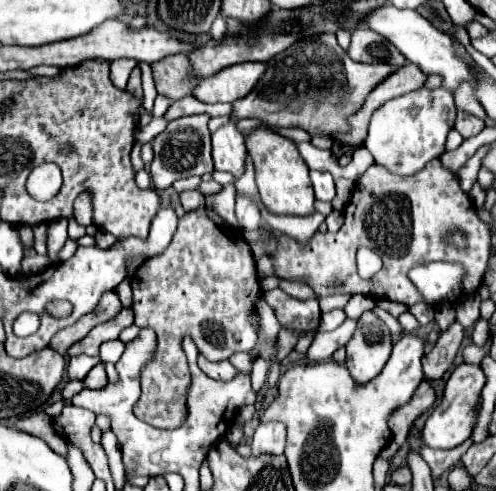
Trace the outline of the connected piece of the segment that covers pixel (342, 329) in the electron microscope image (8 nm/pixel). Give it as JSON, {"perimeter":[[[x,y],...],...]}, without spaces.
{"perimeter":[[[347,318],[337,330],[333,332],[317,332],[311,346],[307,348],[305,352],[305,358],[309,362],[323,362],[323,360],[329,360],[333,356],[333,352],[341,346],[345,346],[349,342],[349,338],[353,336],[353,330],[355,330],[355,324],[357,320],[351,320]]]}

